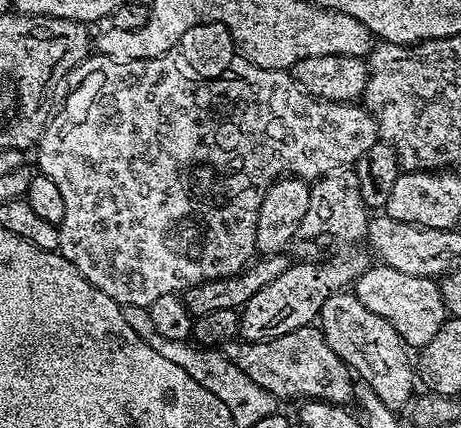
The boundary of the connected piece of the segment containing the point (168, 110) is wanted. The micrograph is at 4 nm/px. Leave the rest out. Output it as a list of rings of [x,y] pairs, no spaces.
[[[207,21],[190,27],[186,35],[169,53],[154,59],[141,61],[115,61],[109,57],[92,55],[82,66],[84,78],[72,89],[72,94],[64,101],[64,106],[48,118],[48,124],[40,133],[40,140],[35,146],[35,164],[40,164],[39,172],[54,179],[54,184],[62,194],[65,214],[62,215],[59,252],[98,291],[114,299],[121,307],[133,305],[147,309],[158,295],[180,293],[191,285],[197,285],[210,279],[232,277],[240,273],[257,256],[256,224],[262,199],[269,187],[287,175],[298,177],[309,183],[337,169],[355,166],[356,160],[370,147],[378,144],[376,121],[363,104],[350,101],[321,101],[310,95],[292,78],[291,72],[282,69],[263,69],[250,63],[239,52],[230,31],[222,23]]]

